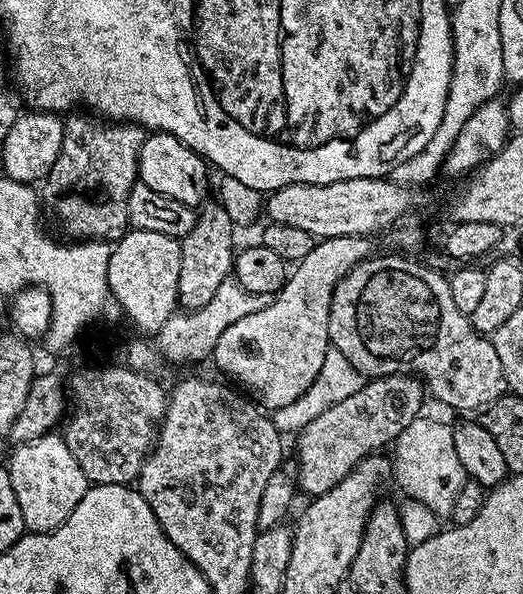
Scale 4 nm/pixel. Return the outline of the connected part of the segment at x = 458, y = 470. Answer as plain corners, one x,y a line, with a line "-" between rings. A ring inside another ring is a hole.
418,417
413,424
407,425
403,433
399,433
397,447
392,448
391,475
409,497
418,494
417,487
451,487
461,488
465,483
466,473
463,465
459,465
459,457
455,457
453,448
453,427
450,424
440,423
437,419

